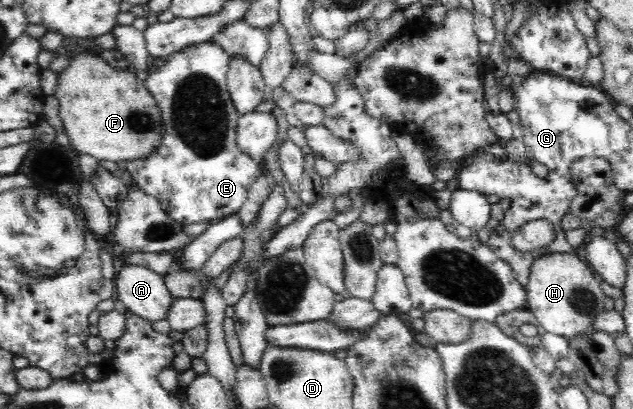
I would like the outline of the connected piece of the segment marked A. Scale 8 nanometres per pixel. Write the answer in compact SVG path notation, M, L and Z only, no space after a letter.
M125 263L113 279L116 290L114 298L121 300L127 311L140 315L141 318L151 323L165 319L169 312L170 297L164 283L164 275L136 263Z

